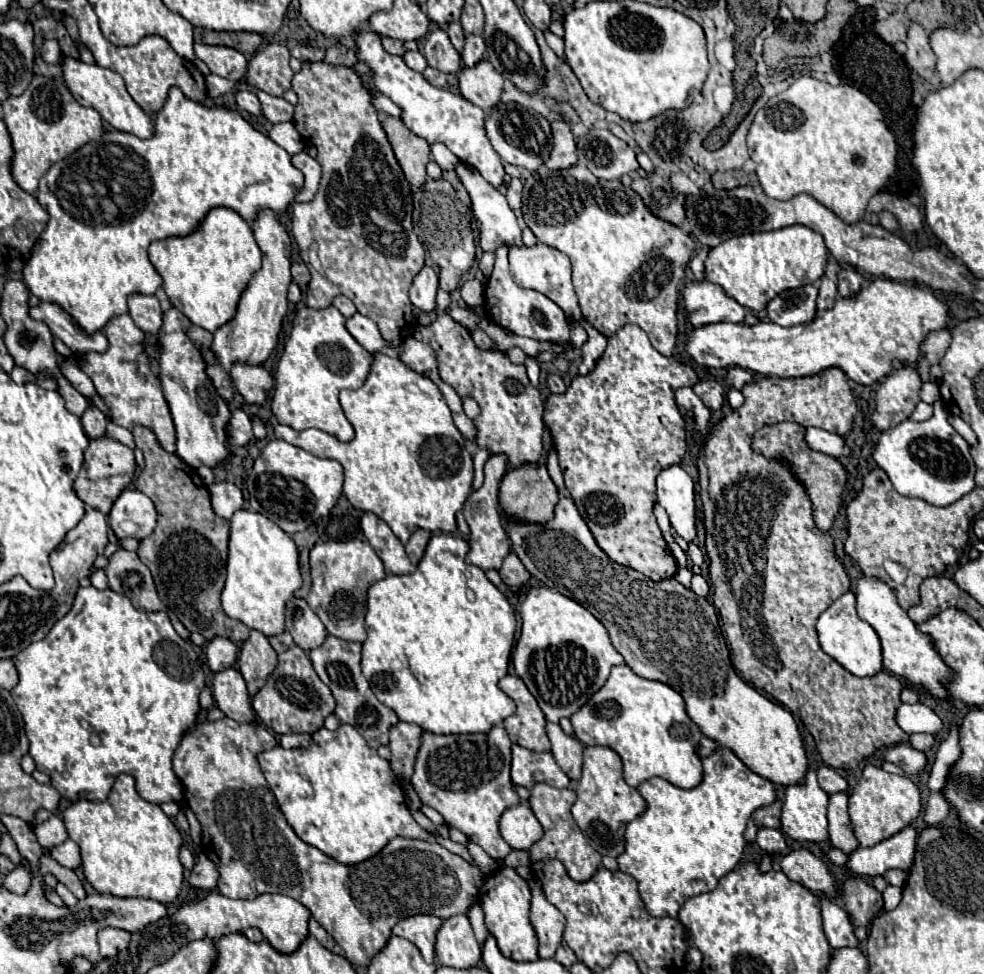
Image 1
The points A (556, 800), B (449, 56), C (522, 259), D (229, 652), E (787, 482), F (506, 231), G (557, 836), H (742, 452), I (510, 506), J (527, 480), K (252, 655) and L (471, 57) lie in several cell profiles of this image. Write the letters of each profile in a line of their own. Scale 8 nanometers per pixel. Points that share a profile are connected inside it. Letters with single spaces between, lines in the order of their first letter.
A G
B
C
D
E H
F
I J
K
L

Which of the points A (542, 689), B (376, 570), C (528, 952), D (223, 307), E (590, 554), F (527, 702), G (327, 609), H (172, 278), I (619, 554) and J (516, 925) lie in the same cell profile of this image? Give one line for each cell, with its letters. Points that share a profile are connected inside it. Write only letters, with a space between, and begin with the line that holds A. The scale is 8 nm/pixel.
A
B G
C J
D H
E
F
I

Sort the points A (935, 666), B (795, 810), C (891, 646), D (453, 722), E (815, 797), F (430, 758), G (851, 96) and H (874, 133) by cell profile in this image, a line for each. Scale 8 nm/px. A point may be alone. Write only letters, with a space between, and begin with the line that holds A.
A C
B E
D
F
G H

